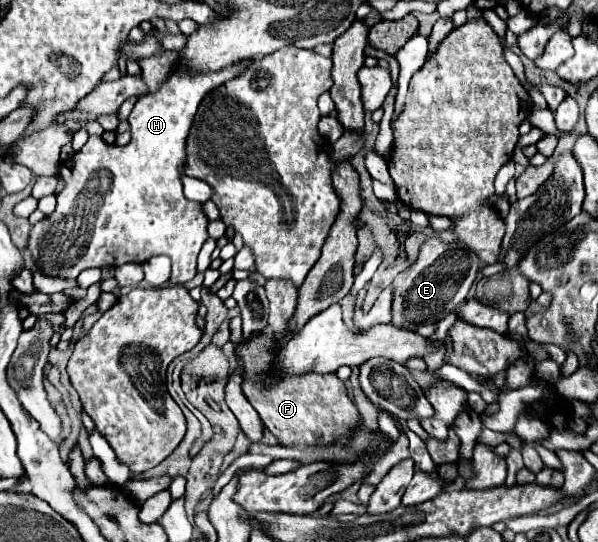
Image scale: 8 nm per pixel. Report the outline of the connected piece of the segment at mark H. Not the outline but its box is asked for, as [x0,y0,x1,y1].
[27,61,253,285]

